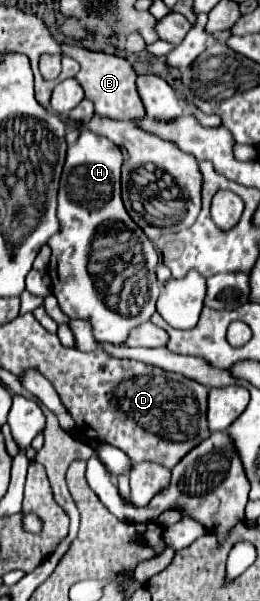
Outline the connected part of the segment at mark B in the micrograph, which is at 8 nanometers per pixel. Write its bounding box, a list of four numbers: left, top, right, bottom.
[61,44,145,120]

